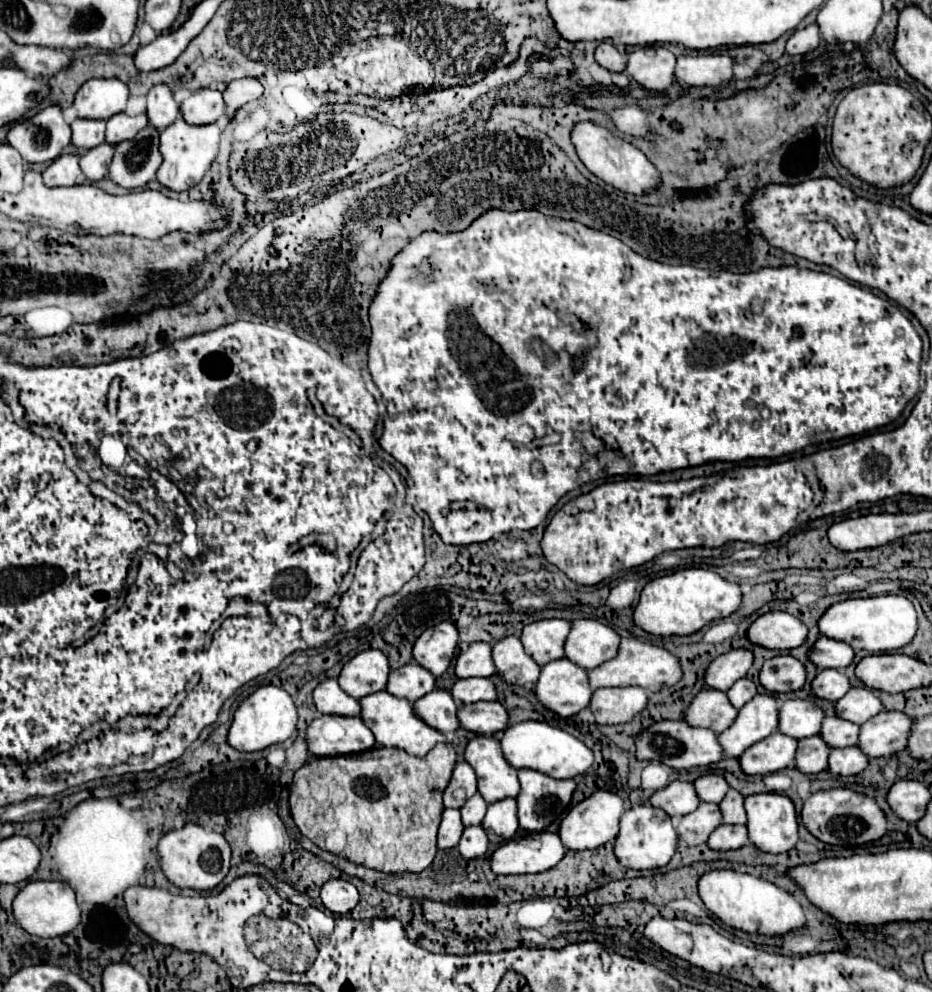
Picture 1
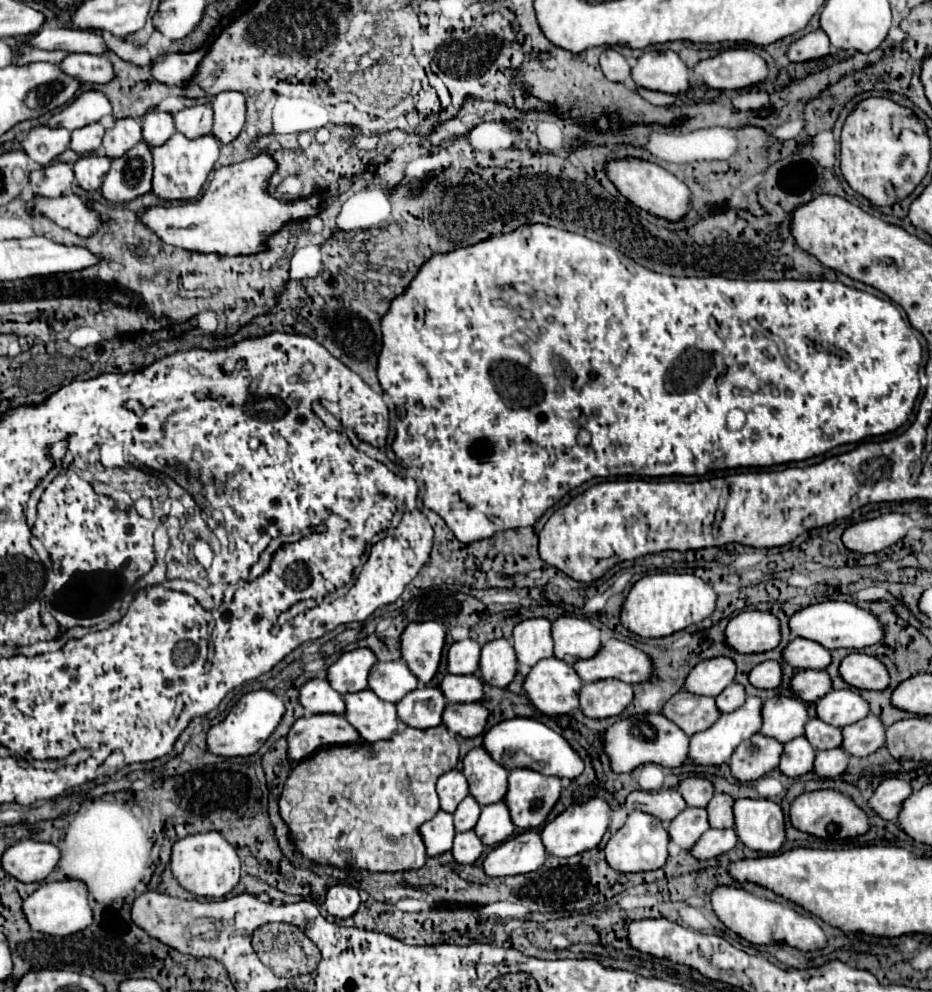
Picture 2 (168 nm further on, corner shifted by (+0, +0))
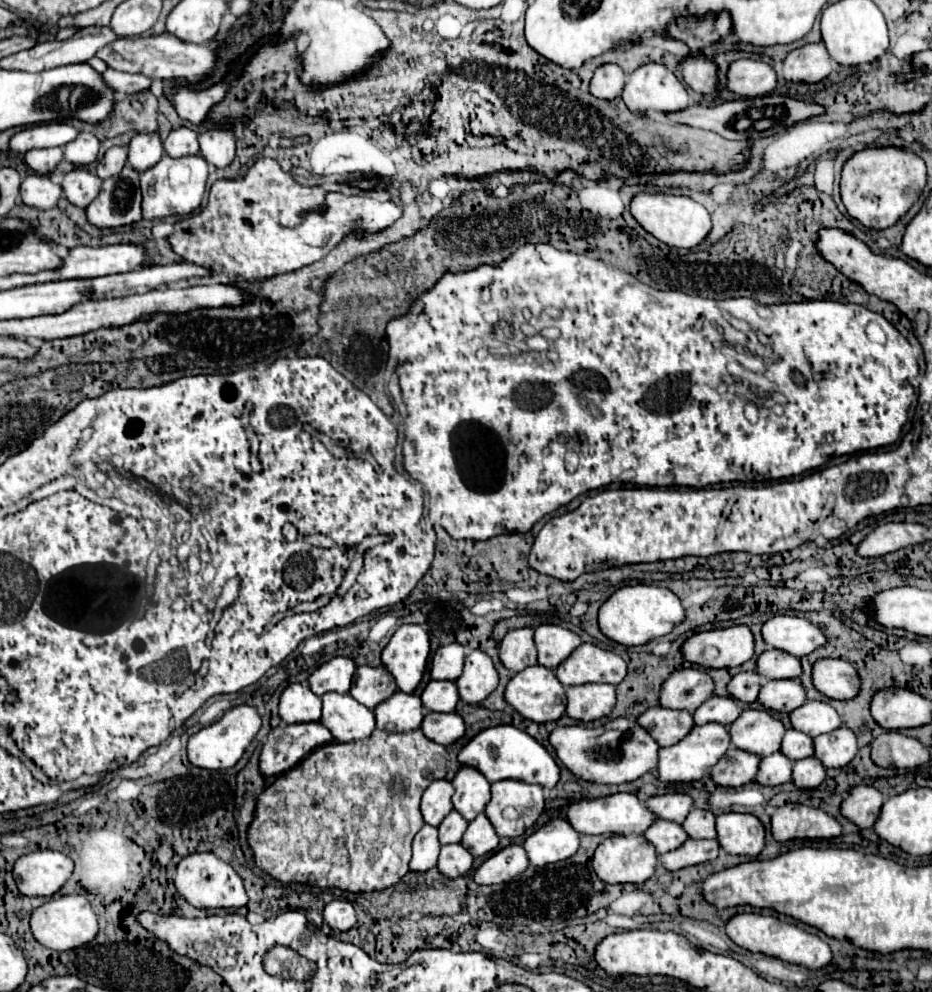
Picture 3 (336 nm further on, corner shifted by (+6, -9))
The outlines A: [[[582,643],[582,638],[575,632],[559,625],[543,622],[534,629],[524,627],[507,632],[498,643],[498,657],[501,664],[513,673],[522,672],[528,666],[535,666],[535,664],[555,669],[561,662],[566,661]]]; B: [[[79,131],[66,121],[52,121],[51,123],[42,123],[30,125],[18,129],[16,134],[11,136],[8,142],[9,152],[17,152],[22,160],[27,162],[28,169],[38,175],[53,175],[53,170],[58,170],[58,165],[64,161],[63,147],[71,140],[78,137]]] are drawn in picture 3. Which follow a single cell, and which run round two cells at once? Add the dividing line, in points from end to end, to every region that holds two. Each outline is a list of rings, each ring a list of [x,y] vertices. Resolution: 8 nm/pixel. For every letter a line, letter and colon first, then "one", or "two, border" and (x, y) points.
A: two, border (534, 629), (533, 640), (536, 649), (536, 661), (538, 663)
B: two, border (62, 147), (33, 148), (21, 156)

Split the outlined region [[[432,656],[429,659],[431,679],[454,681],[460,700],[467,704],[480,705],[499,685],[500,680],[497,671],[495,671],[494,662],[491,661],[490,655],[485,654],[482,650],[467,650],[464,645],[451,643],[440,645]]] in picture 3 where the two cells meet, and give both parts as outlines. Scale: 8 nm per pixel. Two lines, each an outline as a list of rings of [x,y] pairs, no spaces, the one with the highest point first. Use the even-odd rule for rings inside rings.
[[[451,643],[440,645],[429,661],[432,680],[454,681],[461,676],[467,649],[464,645]]]
[[[467,650],[463,672],[454,680],[460,700],[467,704],[480,705],[499,685],[490,655],[482,650]]]

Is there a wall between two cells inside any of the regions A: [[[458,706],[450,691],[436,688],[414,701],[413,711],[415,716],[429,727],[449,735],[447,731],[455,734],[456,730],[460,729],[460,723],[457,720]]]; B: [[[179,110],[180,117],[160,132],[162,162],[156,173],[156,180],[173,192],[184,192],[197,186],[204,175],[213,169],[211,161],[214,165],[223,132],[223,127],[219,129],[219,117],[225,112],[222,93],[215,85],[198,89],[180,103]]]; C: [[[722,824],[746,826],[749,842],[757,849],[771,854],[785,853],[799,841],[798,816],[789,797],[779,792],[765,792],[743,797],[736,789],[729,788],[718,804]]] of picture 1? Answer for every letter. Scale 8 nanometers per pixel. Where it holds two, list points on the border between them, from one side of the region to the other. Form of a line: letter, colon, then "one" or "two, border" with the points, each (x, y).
A: one
B: two, border (181, 115), (187, 123), (193, 125), (218, 122)
C: two, border (744, 798), (743, 807), (746, 825)

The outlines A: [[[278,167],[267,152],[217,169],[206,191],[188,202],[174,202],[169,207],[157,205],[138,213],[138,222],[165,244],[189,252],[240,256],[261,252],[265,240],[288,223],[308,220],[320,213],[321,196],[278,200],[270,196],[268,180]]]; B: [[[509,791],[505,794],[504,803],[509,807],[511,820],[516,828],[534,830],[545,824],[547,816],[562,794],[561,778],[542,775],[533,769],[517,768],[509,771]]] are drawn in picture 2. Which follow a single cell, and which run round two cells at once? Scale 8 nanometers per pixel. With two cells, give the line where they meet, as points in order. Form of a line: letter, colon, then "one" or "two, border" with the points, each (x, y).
A: one
B: one

